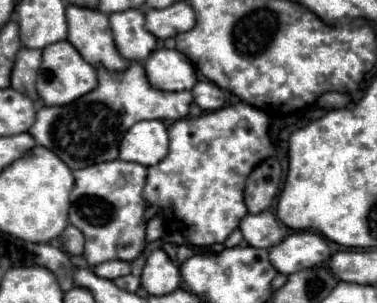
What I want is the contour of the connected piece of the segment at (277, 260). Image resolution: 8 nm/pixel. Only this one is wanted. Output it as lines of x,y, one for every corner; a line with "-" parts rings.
292,233
282,243
270,249
270,263
282,275
292,275
296,271
316,267
330,259
332,251
328,243
316,233

